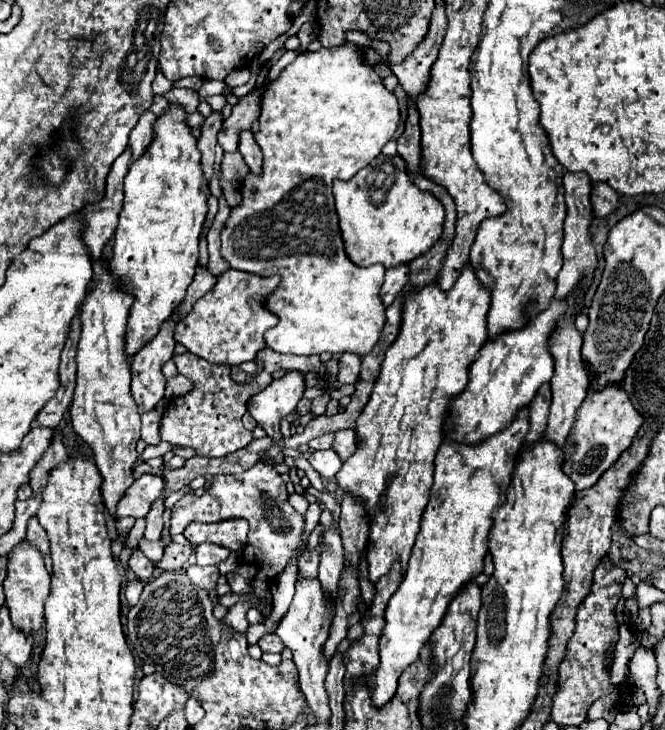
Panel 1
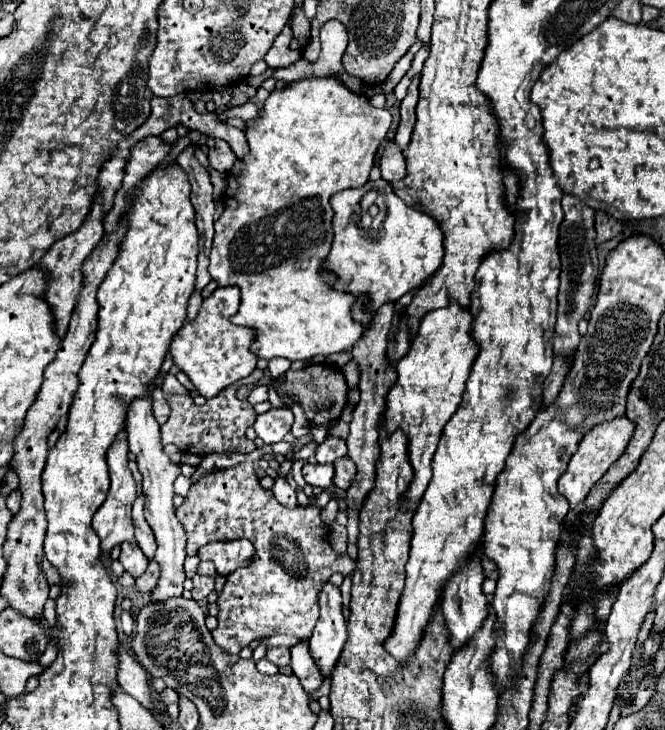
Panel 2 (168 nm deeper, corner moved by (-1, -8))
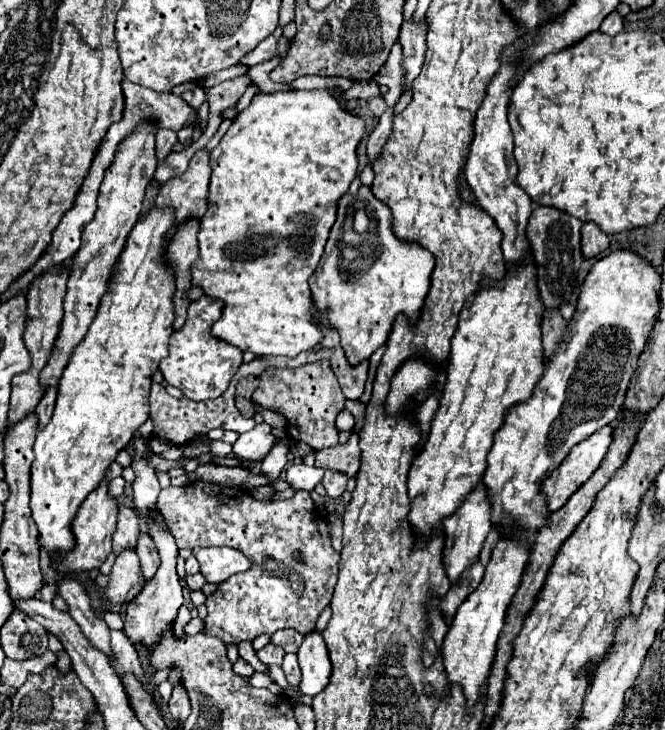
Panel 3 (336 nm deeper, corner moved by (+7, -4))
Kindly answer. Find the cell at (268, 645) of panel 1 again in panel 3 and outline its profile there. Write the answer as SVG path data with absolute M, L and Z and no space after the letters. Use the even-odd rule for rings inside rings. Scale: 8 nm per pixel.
M267 644L263 650L259 650L257 652L257 656L259 656L259 660L263 662L263 664L267 664L267 666L271 666L271 664L281 664L283 662L283 656L285 656L285 652L283 652L283 648L277 648L275 644Z

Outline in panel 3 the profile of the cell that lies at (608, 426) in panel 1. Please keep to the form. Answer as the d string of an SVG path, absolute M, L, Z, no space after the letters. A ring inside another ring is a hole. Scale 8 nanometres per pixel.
M605 426L571 448L561 466L541 484L549 512L559 510L571 498L571 494L591 478L591 474L599 468L603 456L607 454L611 440L613 428Z

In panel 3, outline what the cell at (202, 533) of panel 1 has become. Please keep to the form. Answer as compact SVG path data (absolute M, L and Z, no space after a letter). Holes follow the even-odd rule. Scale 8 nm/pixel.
M193 548L193 556L199 560L201 574L207 582L221 584L229 576L245 572L251 568L251 562L235 548Z

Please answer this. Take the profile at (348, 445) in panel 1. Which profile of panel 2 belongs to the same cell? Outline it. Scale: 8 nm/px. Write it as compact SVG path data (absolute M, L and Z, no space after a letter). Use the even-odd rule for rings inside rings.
M343 456L341 460L337 460L335 466L335 478L333 478L333 484L339 488L339 490L347 490L355 478L355 464L353 460L349 460L349 456Z

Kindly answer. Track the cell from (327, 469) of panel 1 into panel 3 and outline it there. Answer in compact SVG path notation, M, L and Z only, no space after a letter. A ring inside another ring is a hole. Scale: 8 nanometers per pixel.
M293 464L285 470L285 480L289 484L289 488L293 490L305 490L305 492L311 492L323 478L323 472L321 468L315 468L315 466L305 466L305 464Z

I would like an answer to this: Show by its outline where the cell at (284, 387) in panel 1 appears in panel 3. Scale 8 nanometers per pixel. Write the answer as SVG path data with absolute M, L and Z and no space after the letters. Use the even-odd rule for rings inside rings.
M263 422L263 424L257 424L253 430L239 434L237 442L233 444L233 454L239 460L261 462L273 448L273 444L275 444L275 438L271 434L271 426Z

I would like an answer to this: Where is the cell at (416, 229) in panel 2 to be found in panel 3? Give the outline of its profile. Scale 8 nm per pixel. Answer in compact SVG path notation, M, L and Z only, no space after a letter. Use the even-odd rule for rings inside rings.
M361 186L357 198L367 202L371 206L373 216L377 218L379 256L375 260L375 266L369 268L367 272L347 278L341 272L339 264L341 262L339 234L333 232L315 274L309 278L315 308L319 314L323 314L323 318L329 320L333 328L337 328L341 336L341 348L345 350L345 358L351 366L369 360L369 356L387 342L393 320L399 314L403 314L409 320L409 324L417 324L417 316L421 316L421 304L425 302L429 290L431 272L435 268L435 260L433 254L429 254L429 250L421 248L415 242L413 244L401 242L393 234L391 210L371 194L369 186Z

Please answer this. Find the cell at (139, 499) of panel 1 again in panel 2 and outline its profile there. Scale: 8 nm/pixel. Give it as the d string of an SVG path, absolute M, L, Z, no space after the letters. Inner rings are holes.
M137 496L135 504L133 504L133 526L135 526L135 538L137 538L137 544L139 548L145 552L145 556L149 560L153 560L153 554L155 554L155 540L153 540L153 530L149 528L149 522L145 520L145 512L143 512L143 506L145 506L145 496Z

